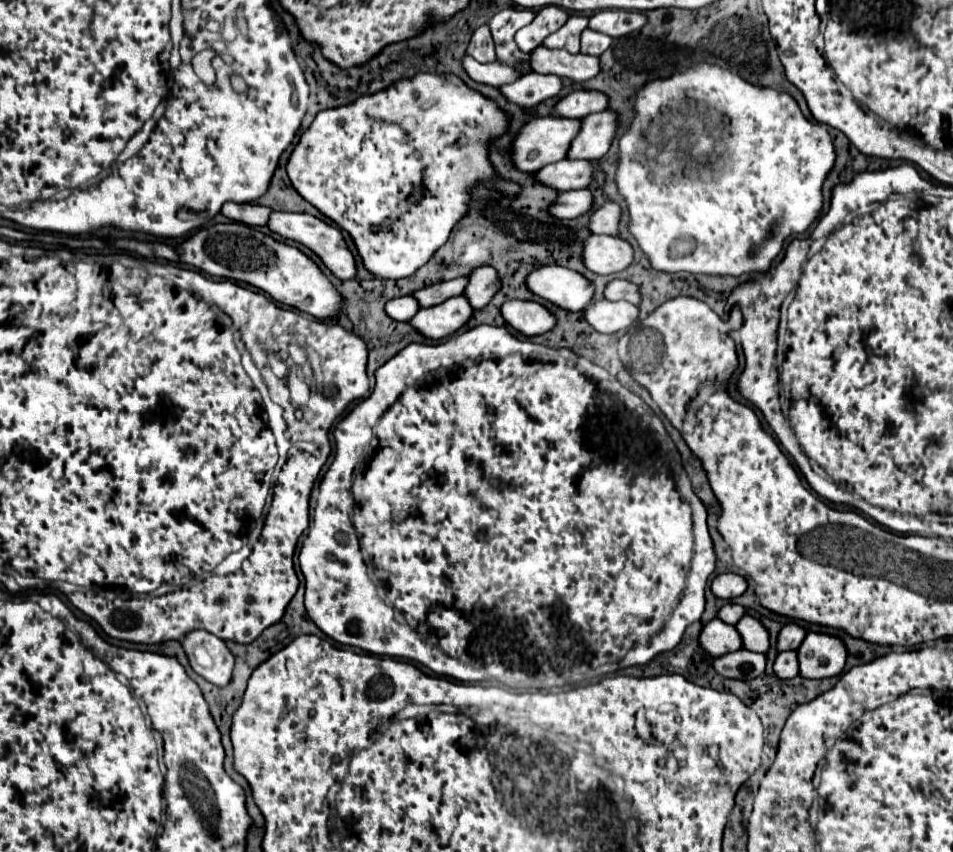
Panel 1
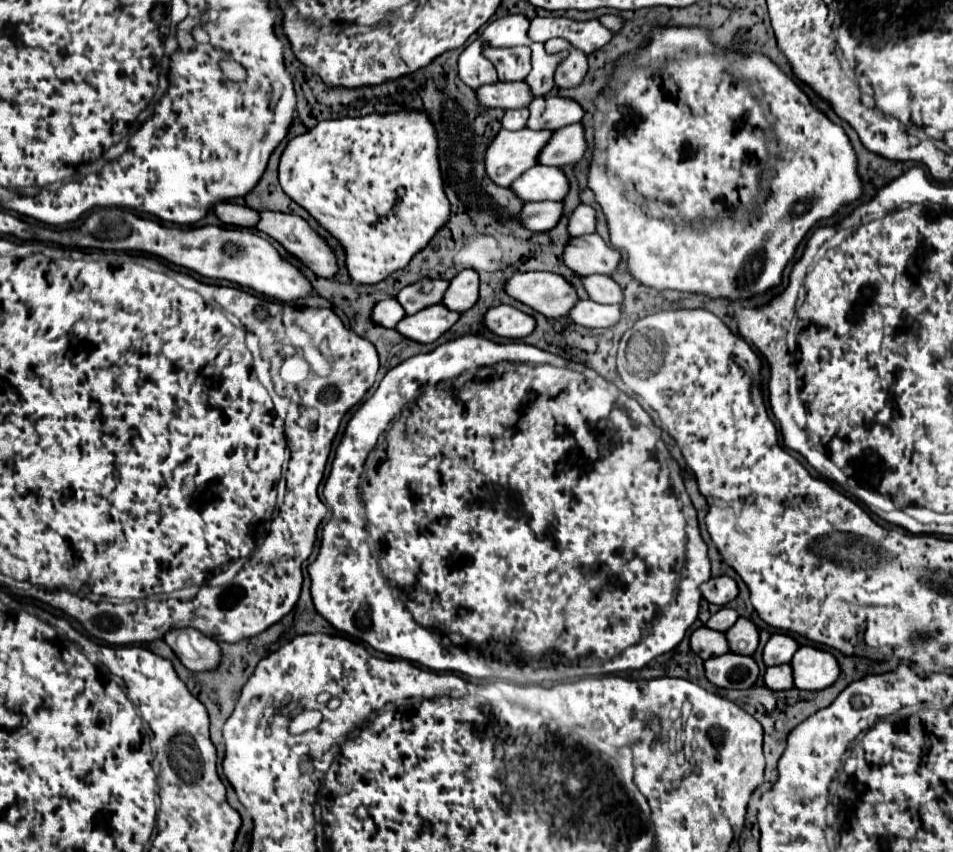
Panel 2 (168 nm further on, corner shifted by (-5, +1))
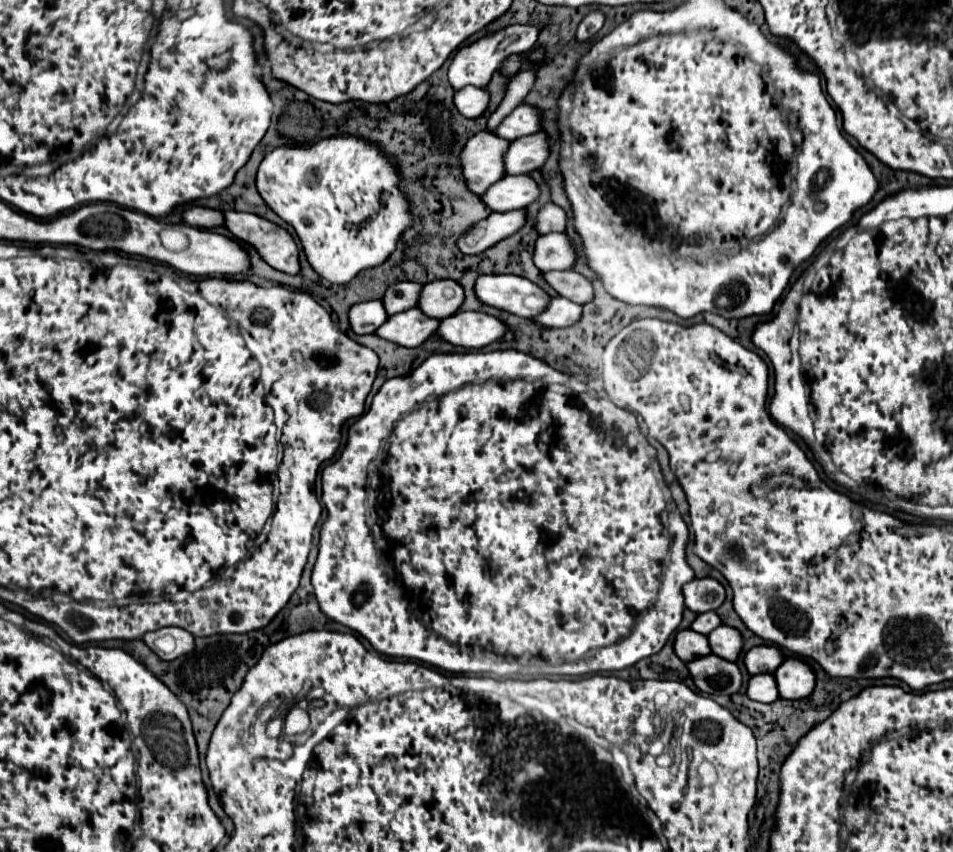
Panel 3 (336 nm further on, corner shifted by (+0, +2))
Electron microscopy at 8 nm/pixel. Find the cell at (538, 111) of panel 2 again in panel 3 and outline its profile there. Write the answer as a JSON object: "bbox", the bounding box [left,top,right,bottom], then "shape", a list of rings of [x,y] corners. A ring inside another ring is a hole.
{"bbox":[491,106,541,142],"shape":[[[517,106],[495,130],[491,130],[491,134],[513,142],[521,136],[539,132],[539,128],[541,128],[541,112],[531,112],[531,108]]]}

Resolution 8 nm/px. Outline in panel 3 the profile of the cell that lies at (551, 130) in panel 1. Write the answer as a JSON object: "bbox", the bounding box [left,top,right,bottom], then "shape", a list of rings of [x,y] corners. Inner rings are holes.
{"bbox":[459,130,507,196],"shape":[[[485,130],[467,140],[459,160],[469,192],[481,196],[491,184],[503,178],[503,152],[507,144],[507,140],[499,140],[499,136]]]}

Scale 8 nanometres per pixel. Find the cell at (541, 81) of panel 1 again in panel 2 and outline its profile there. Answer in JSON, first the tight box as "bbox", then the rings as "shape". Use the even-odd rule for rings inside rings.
{"bbox":[476,81,536,109],"shape":[[[498,81],[480,87],[476,93],[482,105],[500,107],[500,109],[522,109],[536,99],[526,81],[514,81],[514,83]]]}

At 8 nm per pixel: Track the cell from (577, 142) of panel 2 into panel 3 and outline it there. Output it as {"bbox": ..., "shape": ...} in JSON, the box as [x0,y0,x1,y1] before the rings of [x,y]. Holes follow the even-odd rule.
{"bbox":[503,132,549,176],"shape":[[[535,132],[531,136],[523,136],[509,144],[503,166],[505,176],[517,176],[517,174],[529,174],[545,164],[549,156],[549,142],[543,132]]]}

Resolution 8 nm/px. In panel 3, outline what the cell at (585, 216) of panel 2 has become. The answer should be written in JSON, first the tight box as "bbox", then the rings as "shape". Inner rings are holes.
{"bbox":[537,204,567,234],"shape":[[[545,204],[537,212],[537,232],[549,234],[549,232],[563,232],[565,230],[567,216],[565,212],[555,204]]]}

